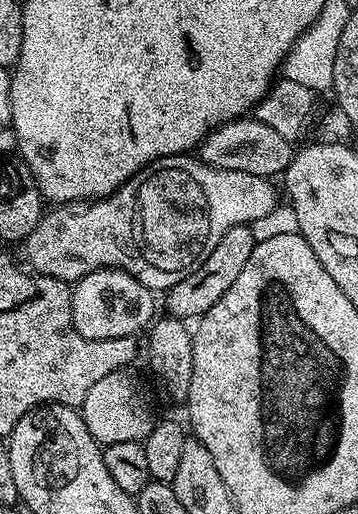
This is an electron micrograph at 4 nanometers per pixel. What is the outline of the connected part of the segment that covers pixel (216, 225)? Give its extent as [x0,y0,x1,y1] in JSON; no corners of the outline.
[22,154,277,292]

